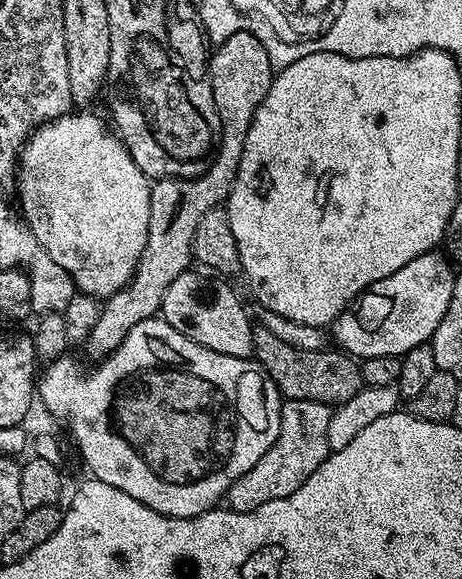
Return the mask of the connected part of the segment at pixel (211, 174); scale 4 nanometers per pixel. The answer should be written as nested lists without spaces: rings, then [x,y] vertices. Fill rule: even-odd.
[[[252,30],[227,37],[227,41],[216,44],[214,51],[217,52],[209,59],[207,82],[215,101],[215,113],[219,117],[221,141],[217,144],[213,164],[194,179],[166,177],[150,186],[147,245],[143,245],[143,253],[129,284],[101,303],[99,321],[83,344],[83,350],[93,361],[108,357],[119,345],[123,345],[127,333],[131,333],[139,321],[147,321],[160,312],[168,287],[175,282],[175,277],[190,270],[194,262],[193,238],[195,229],[199,229],[199,221],[203,221],[203,213],[212,207],[222,206],[233,188],[251,121],[263,97],[267,97],[271,89],[275,69],[263,41],[259,41],[257,33]]]

